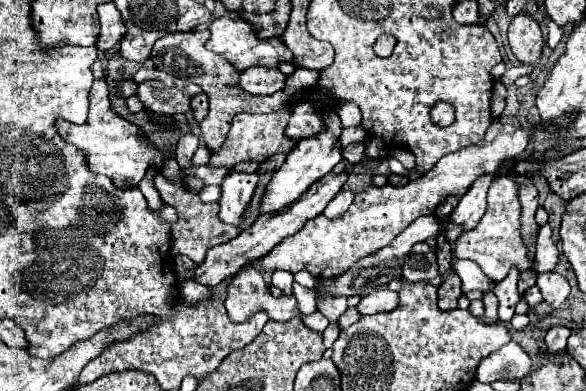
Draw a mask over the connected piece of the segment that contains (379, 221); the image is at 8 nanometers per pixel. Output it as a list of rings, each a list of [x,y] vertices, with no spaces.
[[[499,118],[491,120],[491,126],[477,146],[463,148],[461,152],[443,156],[427,174],[409,180],[405,186],[369,186],[363,192],[355,194],[353,204],[349,210],[339,216],[337,220],[327,220],[327,216],[315,216],[297,232],[297,236],[287,236],[277,248],[265,254],[259,260],[261,270],[287,270],[297,274],[299,270],[309,270],[317,278],[333,278],[347,270],[355,260],[363,258],[365,254],[377,252],[379,248],[387,246],[397,234],[401,234],[415,216],[425,216],[437,210],[437,206],[447,200],[449,196],[461,198],[469,186],[481,174],[493,174],[501,160],[515,158],[527,148],[529,134],[522,127],[513,124],[503,124]]]

